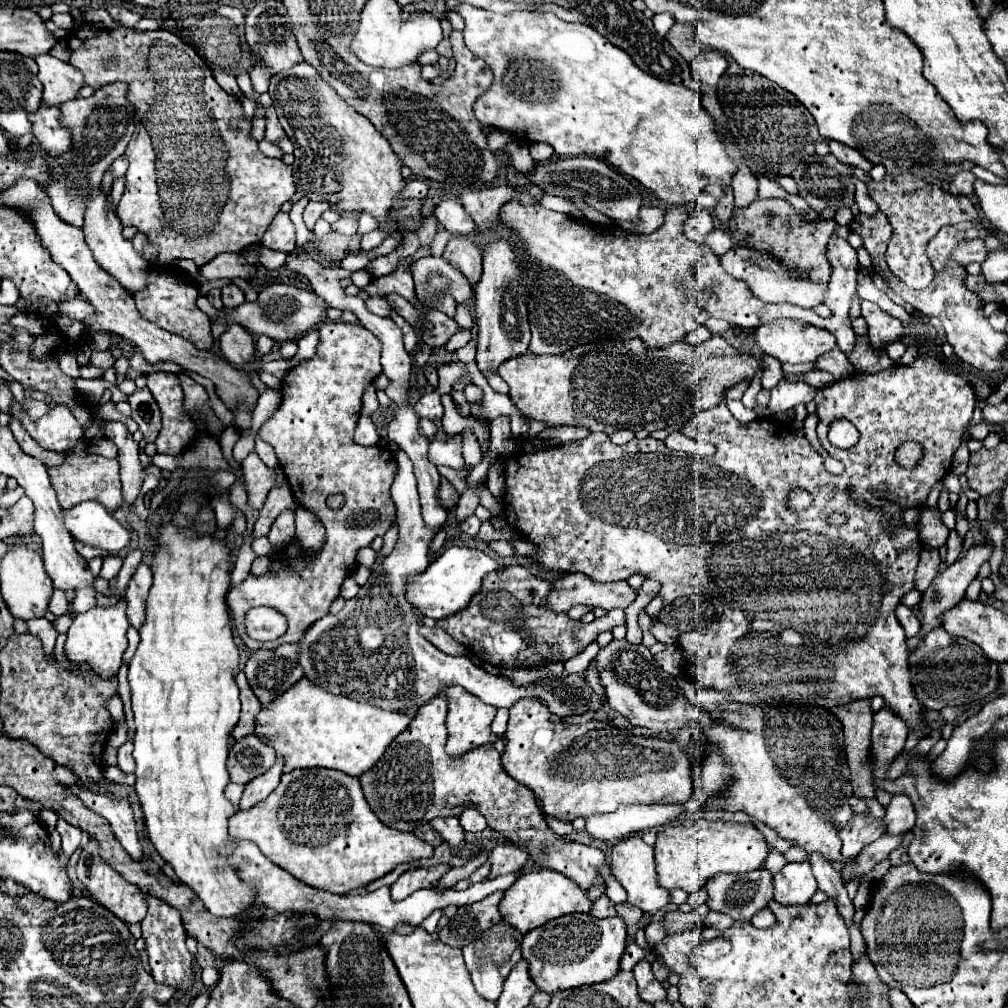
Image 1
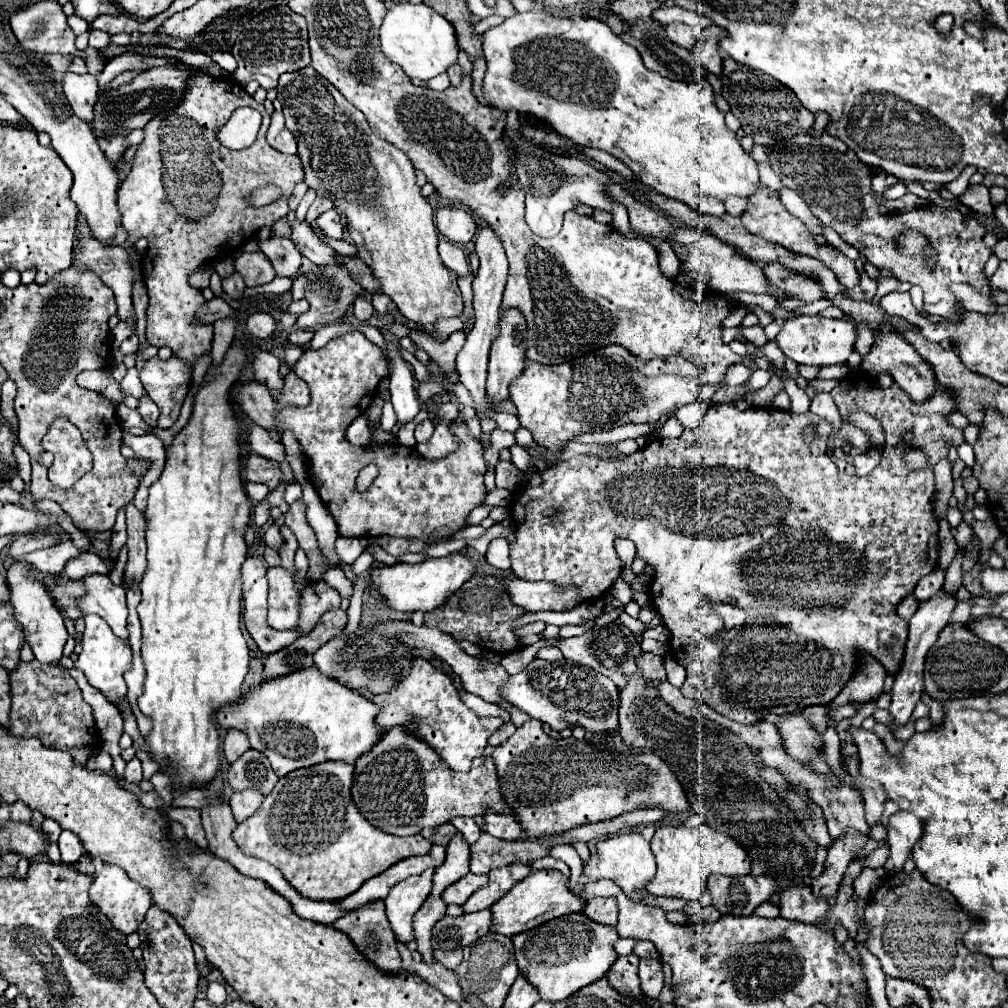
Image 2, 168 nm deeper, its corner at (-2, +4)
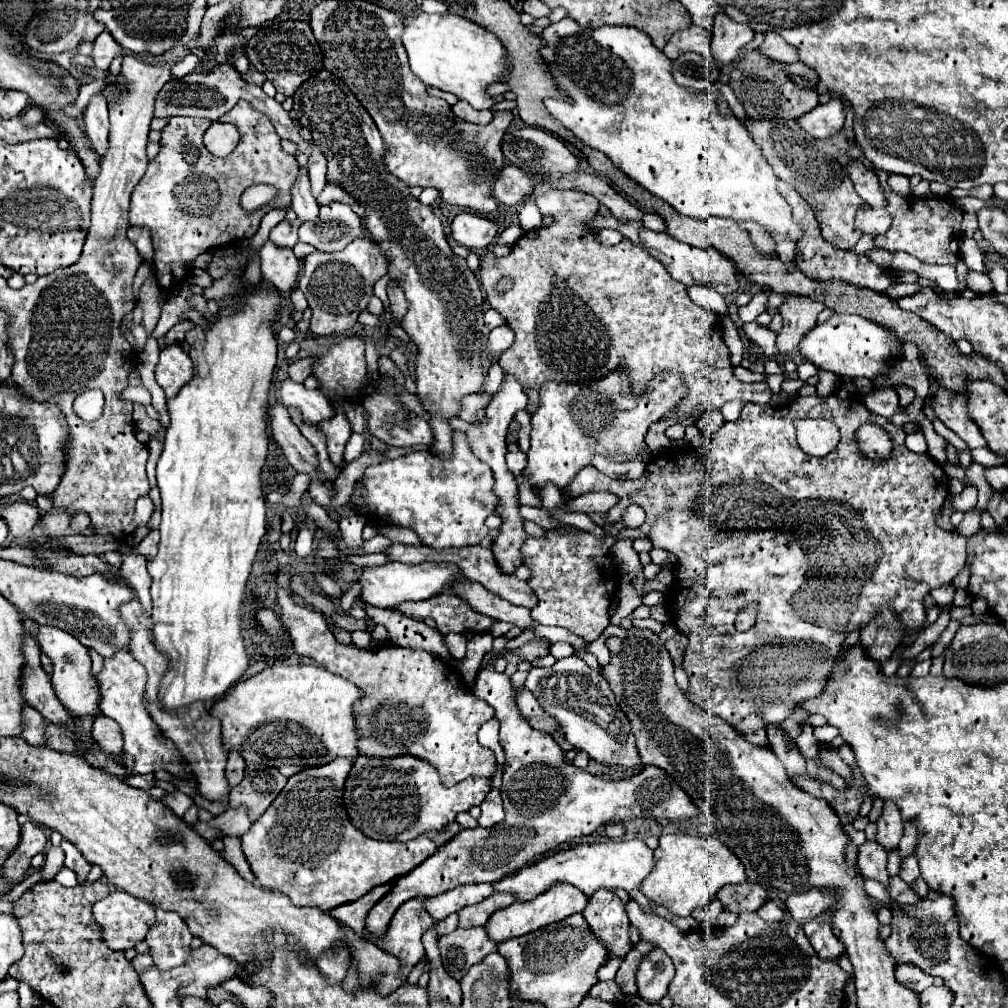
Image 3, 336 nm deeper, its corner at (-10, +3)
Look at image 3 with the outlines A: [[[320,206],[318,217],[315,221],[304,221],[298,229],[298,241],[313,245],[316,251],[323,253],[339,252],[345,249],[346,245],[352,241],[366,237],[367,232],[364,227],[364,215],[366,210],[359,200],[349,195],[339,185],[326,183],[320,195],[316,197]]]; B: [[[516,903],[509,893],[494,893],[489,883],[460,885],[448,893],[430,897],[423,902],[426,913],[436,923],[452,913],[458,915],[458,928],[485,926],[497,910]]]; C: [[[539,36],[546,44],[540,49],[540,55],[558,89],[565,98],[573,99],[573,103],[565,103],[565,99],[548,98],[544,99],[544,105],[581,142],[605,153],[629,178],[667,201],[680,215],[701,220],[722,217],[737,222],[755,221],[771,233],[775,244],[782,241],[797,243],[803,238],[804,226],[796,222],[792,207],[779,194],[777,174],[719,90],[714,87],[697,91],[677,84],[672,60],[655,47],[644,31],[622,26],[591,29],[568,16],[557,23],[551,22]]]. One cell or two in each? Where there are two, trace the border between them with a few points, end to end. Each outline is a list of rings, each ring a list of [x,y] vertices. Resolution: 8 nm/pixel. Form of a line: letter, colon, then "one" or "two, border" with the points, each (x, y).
A: two, border (319, 205), (335, 200), (344, 201), (363, 218)
B: two, border (493, 892), (479, 903), (461, 908), (456, 914)
C: one

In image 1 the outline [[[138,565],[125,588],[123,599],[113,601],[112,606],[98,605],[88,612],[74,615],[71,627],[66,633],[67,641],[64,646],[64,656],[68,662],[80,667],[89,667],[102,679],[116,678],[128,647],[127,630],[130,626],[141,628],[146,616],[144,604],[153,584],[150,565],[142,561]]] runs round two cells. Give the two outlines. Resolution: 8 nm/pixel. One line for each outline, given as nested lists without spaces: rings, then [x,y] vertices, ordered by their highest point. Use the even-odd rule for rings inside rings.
[[[142,561],[138,565],[125,588],[125,595],[122,599],[126,602],[126,616],[130,626],[134,626],[136,629],[141,628],[145,620],[144,604],[146,604],[148,592],[153,584],[150,565]]]
[[[122,599],[113,601],[112,606],[97,607],[85,613],[74,615],[71,627],[68,628],[64,656],[74,665],[89,667],[102,679],[116,678],[121,668],[128,641],[126,633],[130,627],[126,616],[126,602]]]

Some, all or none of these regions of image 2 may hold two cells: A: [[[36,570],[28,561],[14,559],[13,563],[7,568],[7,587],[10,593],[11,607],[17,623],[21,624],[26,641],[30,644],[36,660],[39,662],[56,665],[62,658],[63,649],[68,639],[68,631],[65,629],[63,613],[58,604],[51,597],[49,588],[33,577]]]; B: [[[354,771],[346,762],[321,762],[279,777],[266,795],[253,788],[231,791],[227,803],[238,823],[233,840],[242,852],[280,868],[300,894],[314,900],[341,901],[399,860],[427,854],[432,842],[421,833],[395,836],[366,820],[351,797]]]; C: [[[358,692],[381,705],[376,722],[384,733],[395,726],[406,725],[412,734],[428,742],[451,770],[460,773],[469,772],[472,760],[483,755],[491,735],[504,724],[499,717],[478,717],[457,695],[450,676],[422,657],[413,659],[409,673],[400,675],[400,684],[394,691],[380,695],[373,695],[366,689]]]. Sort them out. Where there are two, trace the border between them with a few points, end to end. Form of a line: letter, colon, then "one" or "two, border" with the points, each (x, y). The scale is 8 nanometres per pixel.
A: one
B: two, border (265, 795), (258, 807), (250, 815), (237, 822)
C: one

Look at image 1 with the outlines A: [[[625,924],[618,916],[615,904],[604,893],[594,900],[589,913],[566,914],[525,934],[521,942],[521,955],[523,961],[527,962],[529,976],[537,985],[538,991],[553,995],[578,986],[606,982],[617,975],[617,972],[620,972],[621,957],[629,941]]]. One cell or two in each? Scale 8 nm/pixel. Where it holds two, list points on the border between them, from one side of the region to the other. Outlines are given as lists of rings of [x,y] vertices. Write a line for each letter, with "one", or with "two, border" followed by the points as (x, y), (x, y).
A: two, border (588, 913), (598, 918), (617, 916)

